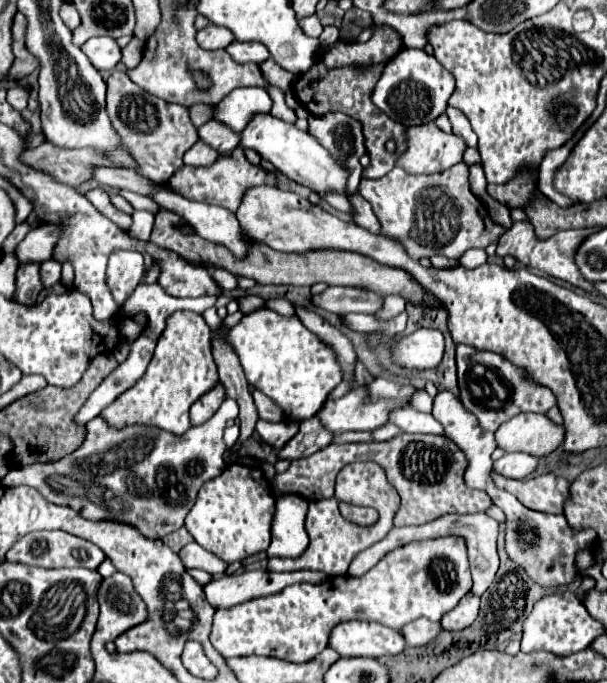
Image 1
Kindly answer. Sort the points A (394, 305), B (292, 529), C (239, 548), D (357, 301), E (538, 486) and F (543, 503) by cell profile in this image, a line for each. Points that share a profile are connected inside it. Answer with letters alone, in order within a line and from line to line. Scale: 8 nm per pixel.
A
B
C
D
E F

